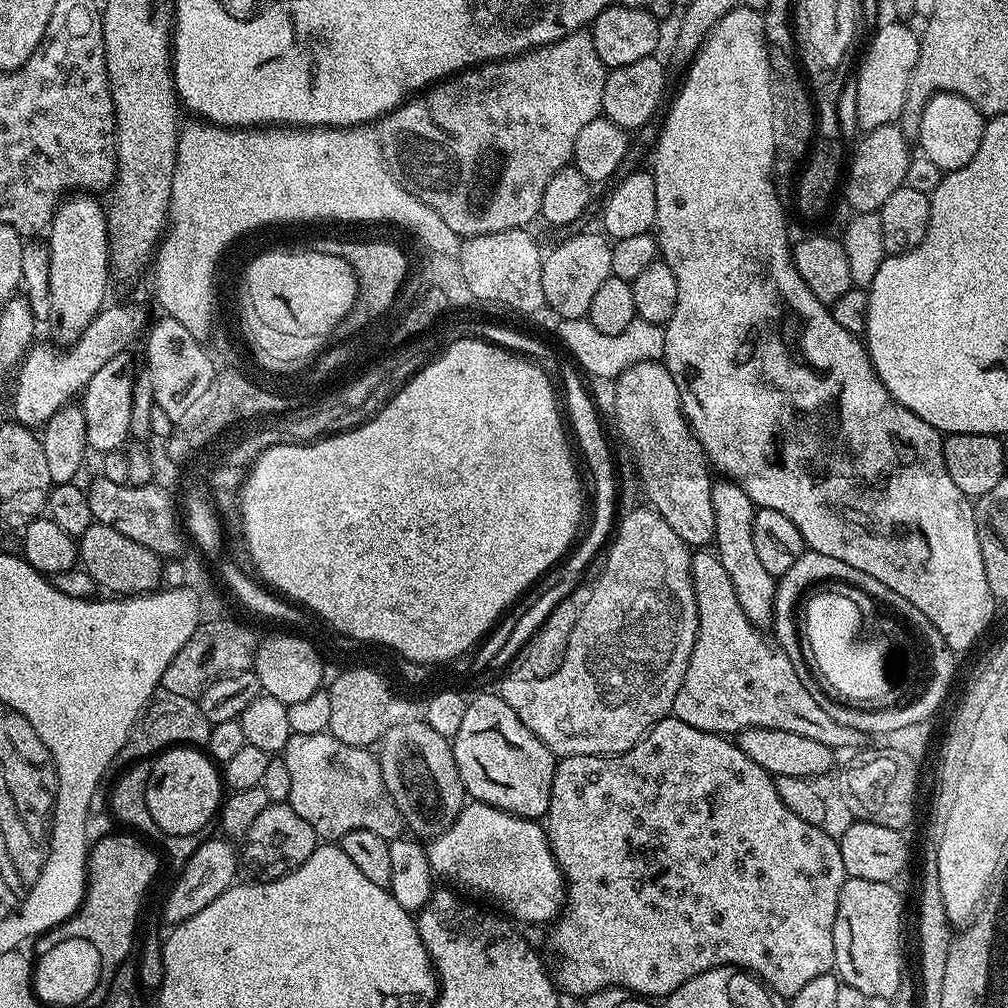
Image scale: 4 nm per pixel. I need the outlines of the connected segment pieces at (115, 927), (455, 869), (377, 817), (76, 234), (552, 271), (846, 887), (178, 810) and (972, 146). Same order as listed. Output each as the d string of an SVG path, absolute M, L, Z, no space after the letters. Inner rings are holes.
M109 834L91 845L86 865L84 899L69 920L35 937L37 957L54 950L58 942L85 940L94 946L99 969L94 974L94 993L103 998L108 983L122 961L133 955L132 939L136 936L136 919L140 916L140 903L156 876L156 856L143 844L143 839L132 834ZM140 839L140 840L135 840Z
M468 802L452 825L441 836L431 837L426 847L432 871L439 879L441 876L457 884L452 885L457 889L465 888L460 890L481 896L476 897L481 901L489 900L484 901L489 905L501 904L509 917L524 920L525 925L547 925L559 917L564 907L564 875L554 858L543 823L503 812L489 804Z
M329 731L318 734L294 732L286 742L282 759L286 762L286 770L290 770L290 794L286 802L292 807L294 814L298 814L298 818L310 822L317 837L328 842L338 842L343 836L350 834L350 830L370 830L390 841L397 839L405 831L406 825L398 806L394 806L382 782L379 759L369 749L346 746L346 742L338 742L338 738L334 738Z
M92 194L69 195L60 201L46 229L48 319L53 334L64 346L79 338L109 299L108 218L105 205L96 200L99 199Z
M576 232L565 238L561 244L547 249L542 262L542 292L544 303L557 312L560 320L585 319L590 310L594 294L601 288L602 282L612 275L610 258L612 244L607 235L596 232Z
M848 878L838 894L838 910L834 918L834 972L843 983L862 990L862 994L868 997L892 1000L898 990L900 975L906 969L906 962L900 957L900 915L903 914L904 908L900 905L900 892L896 886L892 882Z
M173 746L159 753L151 765L150 782L142 791L161 832L196 836L211 820L213 823L222 803L222 772L199 747Z
M951 90L935 92L922 110L918 126L919 151L926 158L932 159L944 173L958 170L966 166L970 158L974 158L978 142L982 142L985 123L984 113L979 112L965 96L959 96Z

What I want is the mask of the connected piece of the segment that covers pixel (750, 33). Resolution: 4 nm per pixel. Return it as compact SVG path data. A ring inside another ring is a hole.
M737 6L730 9L729 12L725 12L718 23L707 32L700 49L691 57L690 63L692 65L689 66L688 73L685 74L684 81L681 82L680 89L677 90L676 97L673 98L672 105L669 106L668 113L664 116L664 125L660 128L660 137L656 140L656 149L652 152L652 165L650 165L650 171L654 178L654 194L658 198L654 235L658 243L659 255L666 262L666 266L670 266L670 270L674 270L674 279L678 282L678 306L674 306L674 314L670 314L667 324L664 325L666 350L662 362L670 370L670 378L674 378L674 386L678 386L680 405L684 411L684 417L688 419L688 424L692 427L692 433L696 435L705 456L708 457L709 465L717 473L723 474L738 486L742 486L742 490L746 490L746 494L757 508L778 510L778 514L786 514L791 520L794 520L802 534L805 545L811 551L818 554L830 554L830 558L838 558L841 562L850 562L850 566L870 574L870 578L878 578L878 582L882 582L882 586L890 586L890 590L902 594L902 598L906 598L906 602L914 602L914 606L918 606L918 610L922 610L922 613L926 614L926 618L930 618L930 622L942 633L946 643L952 641L952 644L956 644L956 648L963 649L964 644L968 644L968 640L972 640L974 636L977 636L976 632L982 634L980 628L984 628L984 620L988 620L988 612L992 612L992 609L998 604L996 597L993 596L990 590L990 582L986 582L982 546L978 542L978 530L976 529L976 509L973 501L964 496L962 490L958 490L958 486L954 486L954 478L950 478L950 470L946 470L946 458L944 457L945 437L934 426L930 426L930 422L922 422L922 418L918 418L918 414L906 410L906 406L899 404L886 390L886 386L882 386L882 382L870 362L868 349L863 339L857 333L846 330L846 326L838 326L838 322L834 322L831 307L823 304L818 298L814 298L814 294L810 294L810 286L806 286L806 282L802 282L802 274L798 274L798 270L794 266L792 244L790 239L788 240L788 228L784 225L784 204L776 193L773 184L775 150L772 127L773 115L770 108L768 49L769 45L764 39L764 17L757 9Z

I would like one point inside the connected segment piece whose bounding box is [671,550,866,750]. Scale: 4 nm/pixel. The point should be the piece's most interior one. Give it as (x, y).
(737, 679)

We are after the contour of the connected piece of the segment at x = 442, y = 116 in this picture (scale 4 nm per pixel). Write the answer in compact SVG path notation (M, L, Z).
M587 31L571 32L552 44L544 44L541 48L533 48L530 52L522 52L518 56L507 60L494 60L485 62L479 66L464 69L455 73L413 95L404 101L400 107L380 117L378 121L378 135L380 137L380 149L382 158L388 167L388 173L414 198L426 202L434 214L440 216L440 223L444 228L448 227L459 238L469 236L481 236L482 234L498 234L502 230L511 228L527 229L528 223L534 221L540 215L542 206L542 190L546 190L546 182L558 174L558 170L569 167L574 150L574 142L578 138L578 130L586 126L586 122L597 119L601 115L602 94L604 93L604 77L606 69L604 63L598 58L598 52L594 50L592 37Z

